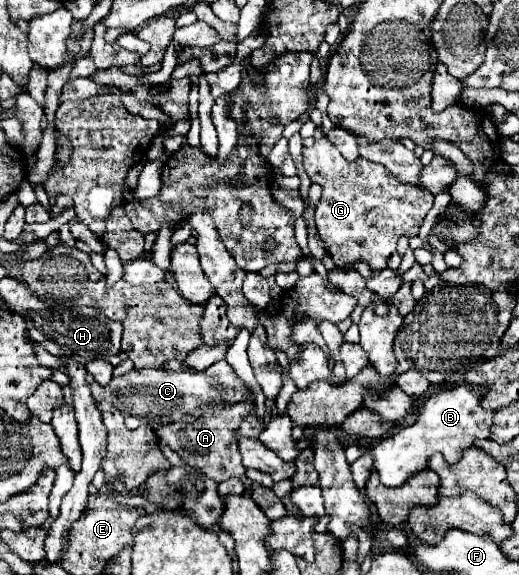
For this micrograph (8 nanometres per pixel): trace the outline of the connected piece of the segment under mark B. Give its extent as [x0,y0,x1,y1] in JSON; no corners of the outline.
[374,381,494,487]

